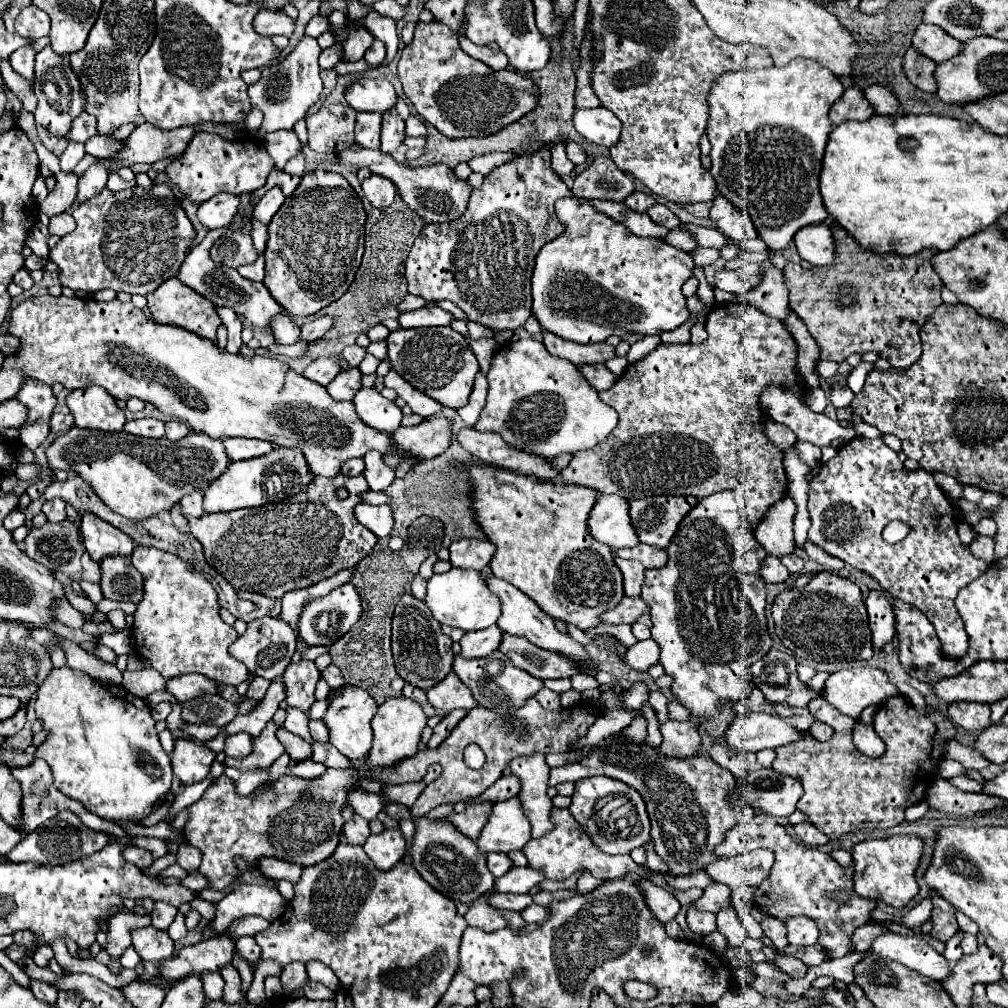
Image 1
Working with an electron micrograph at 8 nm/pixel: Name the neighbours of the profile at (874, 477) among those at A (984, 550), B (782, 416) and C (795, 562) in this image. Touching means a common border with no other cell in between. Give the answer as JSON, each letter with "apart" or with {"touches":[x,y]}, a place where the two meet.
{"A":{"touches":[978,556]},"B":{"touches":[848,440]},"C":"apart"}

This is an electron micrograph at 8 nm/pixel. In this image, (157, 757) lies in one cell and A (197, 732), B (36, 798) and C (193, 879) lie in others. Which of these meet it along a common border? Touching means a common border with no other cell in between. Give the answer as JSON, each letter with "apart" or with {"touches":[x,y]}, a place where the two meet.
{"A":"apart","B":{"touches":[70,796]},"C":"apart"}

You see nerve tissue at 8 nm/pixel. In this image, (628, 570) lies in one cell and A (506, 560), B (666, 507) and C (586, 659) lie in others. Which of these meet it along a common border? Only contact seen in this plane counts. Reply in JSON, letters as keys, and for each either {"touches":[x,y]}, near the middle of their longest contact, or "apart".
{"A":{"touches":[620,572]},"B":"apart","C":"apart"}

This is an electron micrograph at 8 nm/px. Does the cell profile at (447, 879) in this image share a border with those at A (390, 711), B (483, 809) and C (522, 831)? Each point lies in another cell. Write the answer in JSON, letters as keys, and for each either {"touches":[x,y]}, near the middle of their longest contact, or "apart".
{"A":"apart","B":{"touches":[460,830]},"C":{"touches":[480,848]}}

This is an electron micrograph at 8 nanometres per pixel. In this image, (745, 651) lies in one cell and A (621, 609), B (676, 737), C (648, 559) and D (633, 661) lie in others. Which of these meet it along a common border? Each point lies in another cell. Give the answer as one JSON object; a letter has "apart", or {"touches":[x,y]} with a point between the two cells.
{"A":{"touches":[644,602]},"B":{"touches":[695,724]},"C":{"touches":[660,566]},"D":{"touches":[658,647]}}

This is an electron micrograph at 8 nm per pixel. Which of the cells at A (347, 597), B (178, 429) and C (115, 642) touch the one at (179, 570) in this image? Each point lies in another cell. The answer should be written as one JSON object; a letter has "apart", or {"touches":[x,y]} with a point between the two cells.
{"A":"apart","B":"apart","C":{"touches":[132,638]}}

